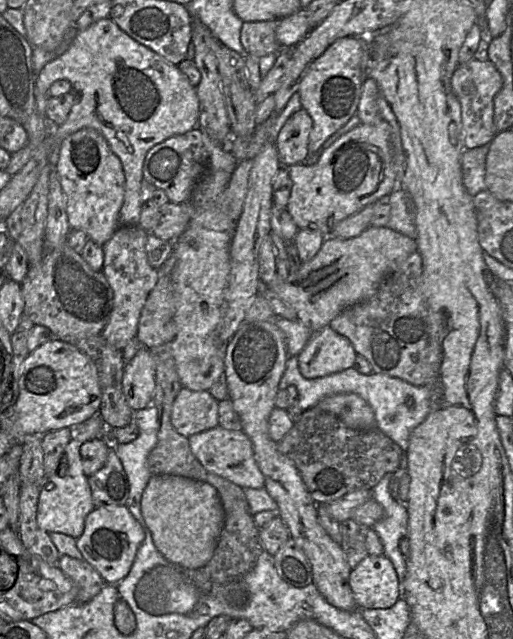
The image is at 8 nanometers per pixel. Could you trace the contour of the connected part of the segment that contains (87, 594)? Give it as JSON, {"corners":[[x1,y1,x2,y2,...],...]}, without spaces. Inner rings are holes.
{"corners":[[61,555,58,567,69,577,78,588,76,603,84,604,98,595,105,585,97,570,84,559,75,559,67,555]]}

